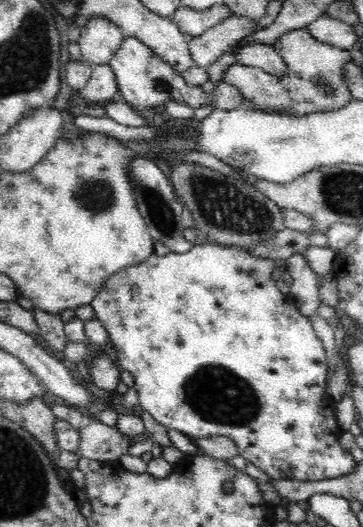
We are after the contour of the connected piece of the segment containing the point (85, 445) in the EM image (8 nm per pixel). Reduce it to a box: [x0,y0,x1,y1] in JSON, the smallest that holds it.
[77,421,153,462]

